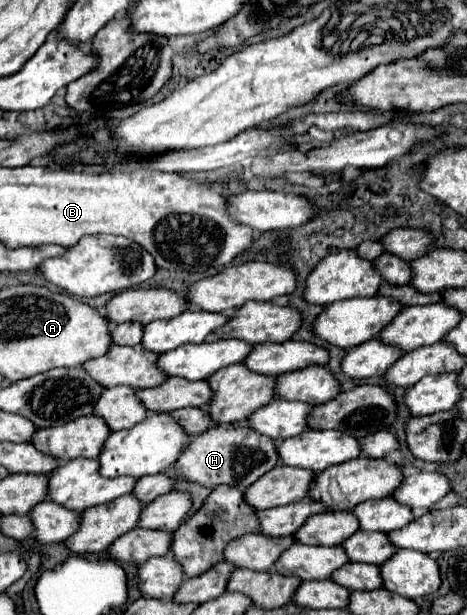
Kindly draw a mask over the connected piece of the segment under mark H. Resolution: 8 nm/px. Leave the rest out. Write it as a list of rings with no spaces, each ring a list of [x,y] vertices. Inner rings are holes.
[[[217,426],[191,440],[191,444],[179,456],[175,472],[181,480],[201,482],[205,486],[233,484],[245,490],[275,466],[277,466],[277,446],[273,438],[253,432],[253,428]]]

